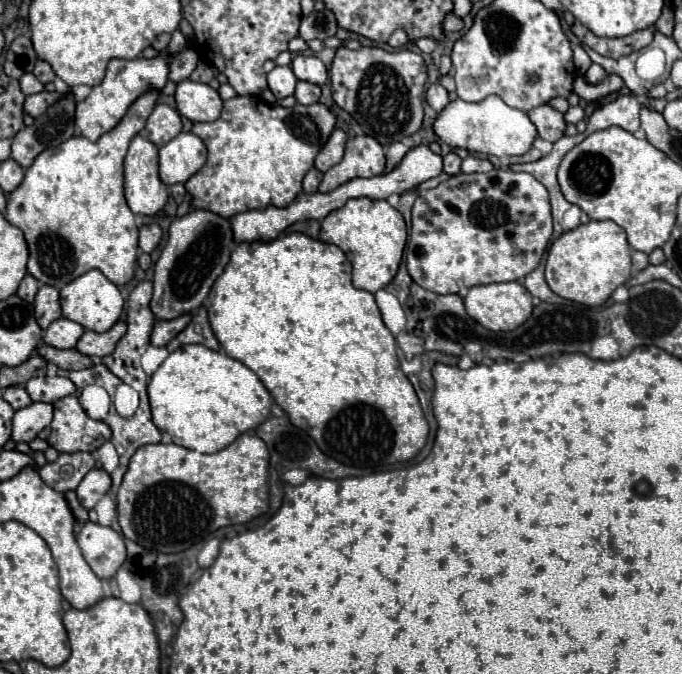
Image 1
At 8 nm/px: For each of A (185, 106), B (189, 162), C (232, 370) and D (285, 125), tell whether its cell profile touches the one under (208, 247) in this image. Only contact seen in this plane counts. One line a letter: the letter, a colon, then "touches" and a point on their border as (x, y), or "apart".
A: apart
B: apart
C: apart
D: touches (211, 211)

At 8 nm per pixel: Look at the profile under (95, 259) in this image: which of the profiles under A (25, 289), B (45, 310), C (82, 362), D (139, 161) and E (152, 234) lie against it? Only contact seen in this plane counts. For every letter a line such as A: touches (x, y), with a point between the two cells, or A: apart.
A: touches (34, 277)
B: touches (50, 285)
C: apart
D: touches (123, 176)
E: touches (137, 239)

